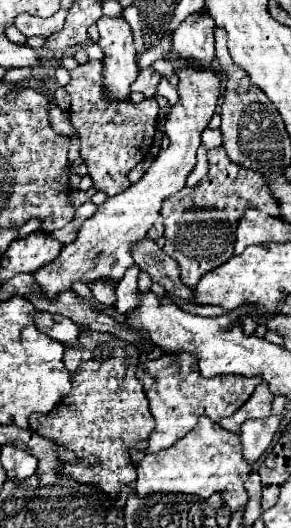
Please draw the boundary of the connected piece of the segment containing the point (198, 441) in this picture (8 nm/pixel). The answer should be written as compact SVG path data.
M200 418L194 430L190 430L184 438L180 438L168 450L158 454L144 454L140 450L130 450L132 464L136 466L136 494L196 494L200 498L208 498L208 494L222 492L228 508L235 512L244 508L248 502L248 494L244 488L244 480L248 478L252 466L244 460L240 436L220 428L210 418Z

